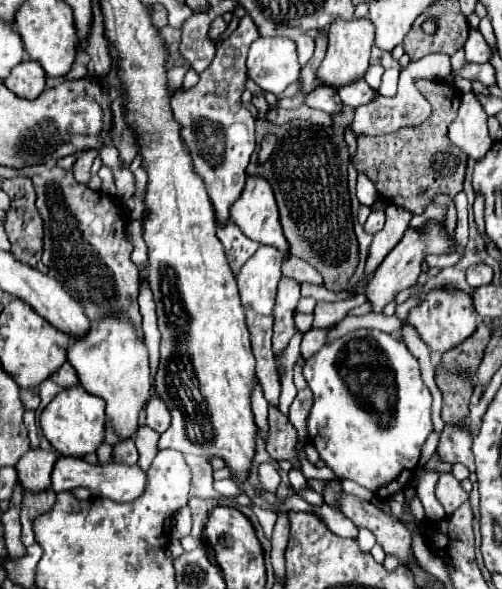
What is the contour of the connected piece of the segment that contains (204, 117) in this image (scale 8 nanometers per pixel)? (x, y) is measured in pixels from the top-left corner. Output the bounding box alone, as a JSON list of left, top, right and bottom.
[171,16,259,222]

